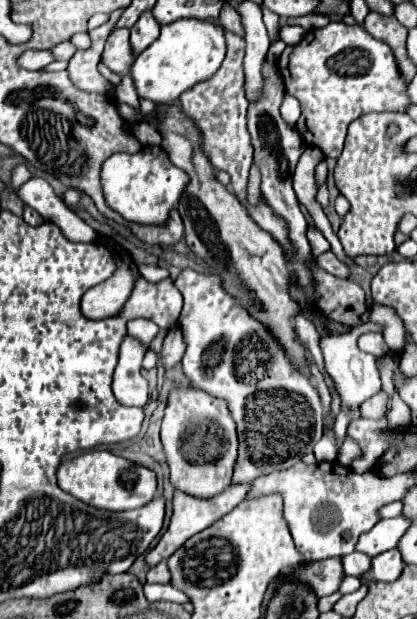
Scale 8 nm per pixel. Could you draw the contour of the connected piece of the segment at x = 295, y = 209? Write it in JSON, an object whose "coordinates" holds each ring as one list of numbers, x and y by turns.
{"coordinates":[[266,58,264,62,264,92,262,92,262,98,254,104,250,104,248,108,248,132,252,136,252,146,254,146,254,162,258,164,260,172,262,172,262,194,266,198,266,202,272,206,272,210,282,216,286,222,288,222,288,228,290,228,290,240,296,248,296,256,294,256,294,270,298,274,298,280,300,284,304,286,308,298,310,298,310,308,320,314,314,306,314,286,312,286,312,278,308,274,308,266,306,262,312,260,312,254,310,254,310,244,308,244,308,238,306,238,306,228,308,228,308,222,300,210,300,204,298,204,298,198,294,194,294,188,292,188,292,176,294,176,294,168,298,164,298,158,302,156,302,152,306,150,306,142,304,138,298,134,296,128,288,126,278,108,282,104,282,98,284,98,284,82,282,82,282,76,280,76,280,70,276,68,276,60,272,58]]}

